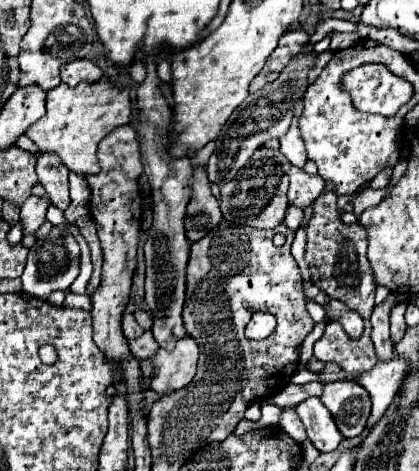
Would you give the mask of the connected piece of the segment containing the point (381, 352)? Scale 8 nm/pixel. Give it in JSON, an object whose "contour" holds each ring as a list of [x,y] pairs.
{"contour":[[[390,293],[386,297],[386,303],[380,303],[374,307],[370,323],[372,323],[372,341],[376,347],[376,355],[380,361],[386,361],[394,355],[394,347],[390,341],[390,311],[396,305],[396,295]]]}

